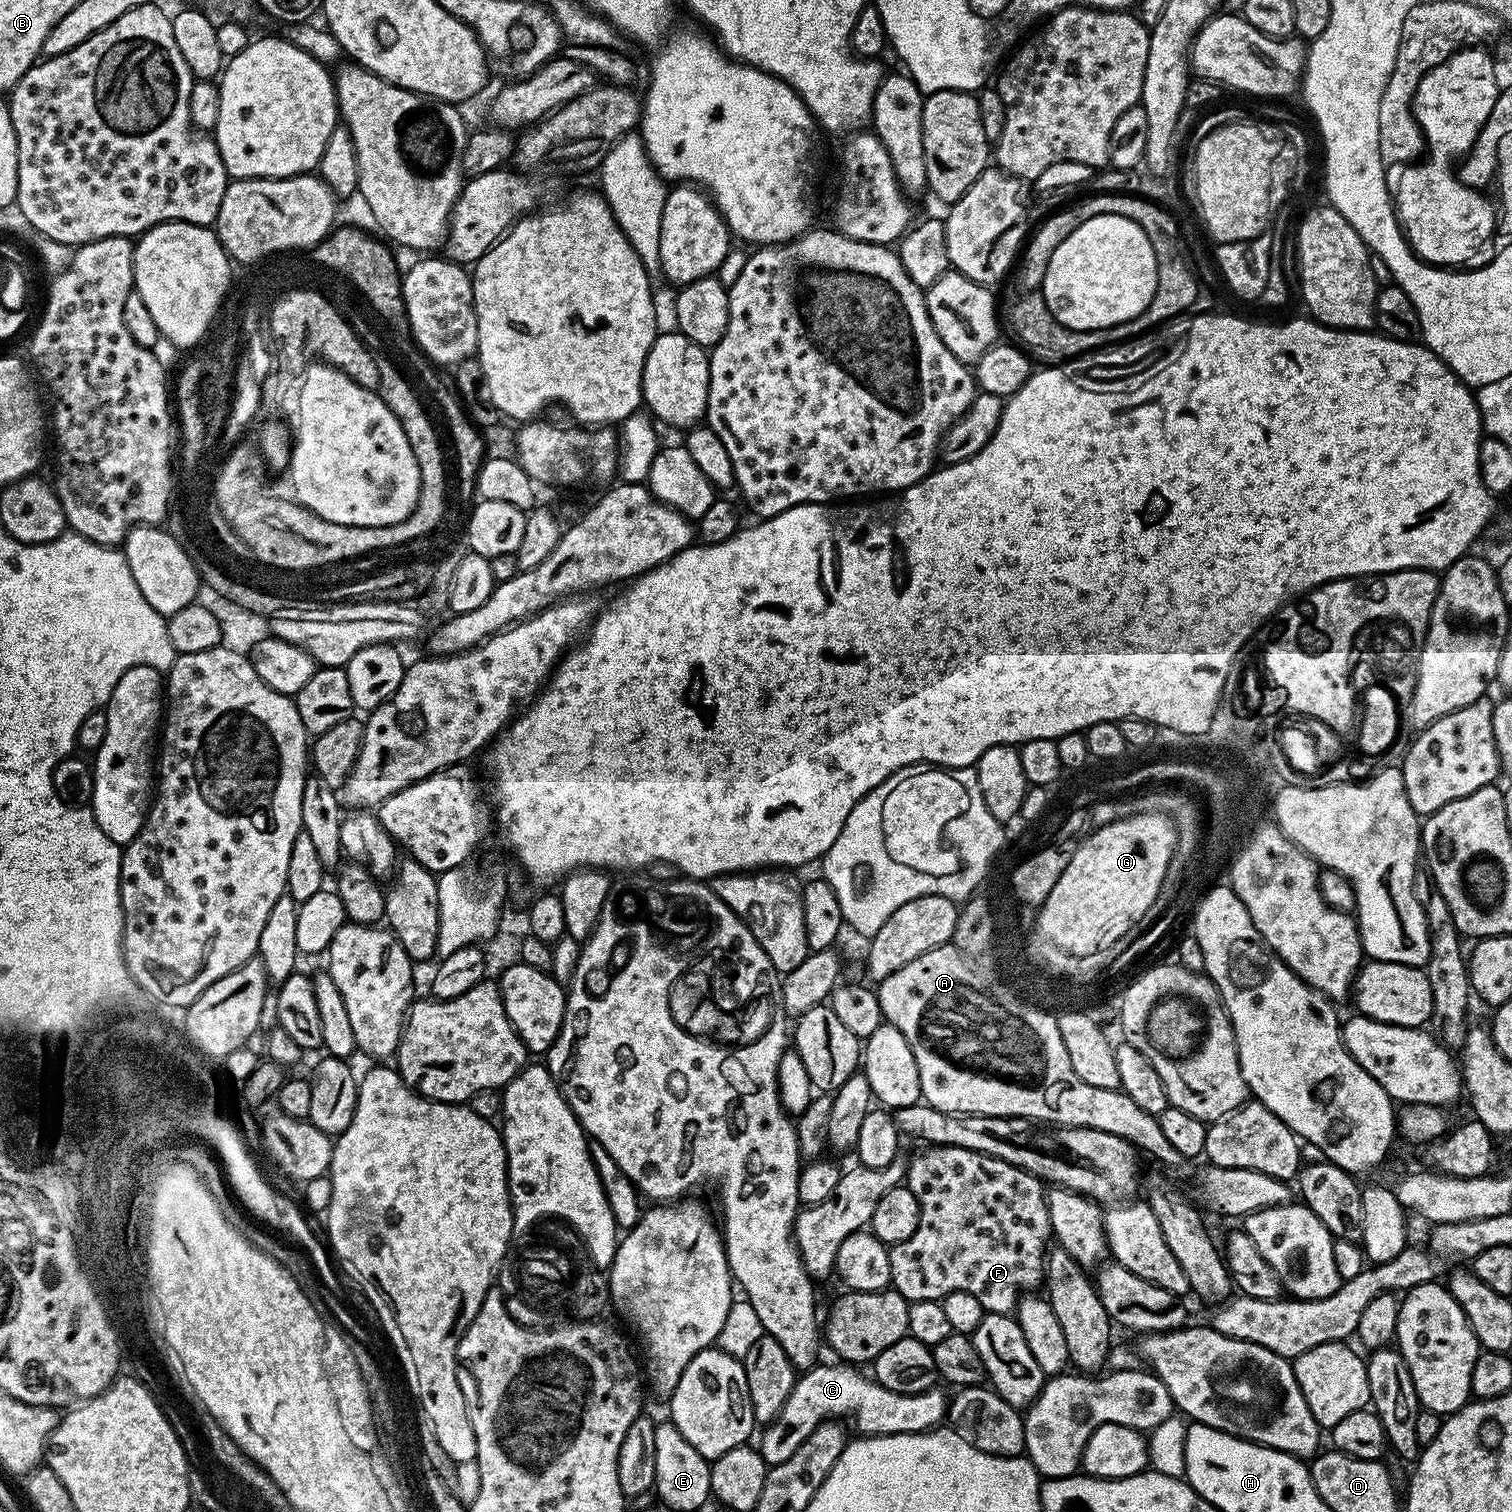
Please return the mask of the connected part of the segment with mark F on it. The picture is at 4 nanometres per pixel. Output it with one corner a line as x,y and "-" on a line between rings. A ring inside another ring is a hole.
928,1146
923,1150
925,1152
918,1153
912,1161
909,1159
906,1164
906,1186
914,1194
914,1198
918,1198
920,1217
918,1218
918,1230
914,1234
910,1234
910,1238
906,1238
906,1242
898,1242
888,1248
890,1274
892,1275
891,1287
909,1302
914,1300
943,1301
946,1294
965,1292
974,1294
974,1298
978,1298
978,1302
982,1302
985,1313
993,1312
1003,1316
1015,1313
1021,1295
1031,1293
1033,1290
1039,1289
1036,1288
1039,1284
1041,1287
1045,1283
1046,1257
1050,1251
1050,1241
1053,1239
1045,1185
1036,1176
1023,1172
1018,1166
1014,1166
1010,1162
1002,1162
998,1158
981,1152
954,1146

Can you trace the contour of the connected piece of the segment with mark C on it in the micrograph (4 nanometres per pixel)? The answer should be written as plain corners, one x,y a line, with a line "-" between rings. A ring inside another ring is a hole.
820,1362
807,1369
790,1390
790,1398
786,1398
782,1410
773,1420
767,1421
765,1428
768,1429
760,1436
758,1451
760,1451
762,1458
768,1465
775,1466
786,1462
786,1458
790,1458
790,1454
794,1454
798,1450
798,1446
802,1446
802,1442
806,1442
806,1438
810,1438
810,1434
814,1434
814,1430
819,1424
823,1424
824,1421
833,1418
844,1418
840,1416
852,1416
853,1422
856,1423
857,1433
865,1436
926,1432
930,1428
935,1428
945,1423
950,1400
947,1395
944,1397
940,1393
941,1389
939,1387
931,1388
929,1392
919,1392
918,1394
898,1394
894,1390
886,1390
886,1386
882,1386
871,1375
863,1376
860,1373
863,1371
859,1367
847,1362
835,1363
823,1364
823,1362

